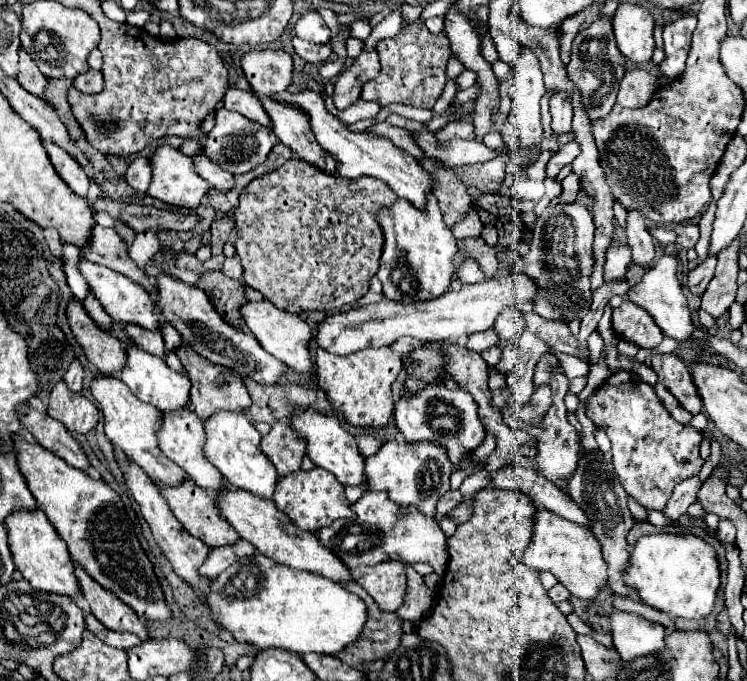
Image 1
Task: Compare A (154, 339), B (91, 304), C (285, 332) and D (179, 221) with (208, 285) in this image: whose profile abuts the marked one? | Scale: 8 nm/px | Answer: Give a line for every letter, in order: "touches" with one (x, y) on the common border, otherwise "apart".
A: apart
B: apart
C: touches (240, 311)
D: apart

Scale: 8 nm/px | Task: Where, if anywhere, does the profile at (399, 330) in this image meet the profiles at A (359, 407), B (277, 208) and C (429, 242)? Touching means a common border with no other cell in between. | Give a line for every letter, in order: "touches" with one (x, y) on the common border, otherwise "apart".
A: touches (352, 352)
B: touches (342, 310)
C: touches (416, 301)

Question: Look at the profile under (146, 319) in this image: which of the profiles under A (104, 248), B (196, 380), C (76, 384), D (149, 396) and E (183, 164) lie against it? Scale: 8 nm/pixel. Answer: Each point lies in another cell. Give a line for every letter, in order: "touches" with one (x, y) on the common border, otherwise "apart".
A: touches (111, 269)
B: apart
C: apart
D: apart
E: apart

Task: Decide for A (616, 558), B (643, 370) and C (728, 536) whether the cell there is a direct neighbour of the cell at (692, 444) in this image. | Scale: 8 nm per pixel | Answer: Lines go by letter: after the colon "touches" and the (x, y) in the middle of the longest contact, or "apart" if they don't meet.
A: touches (618, 479)
B: touches (641, 378)
C: apart

